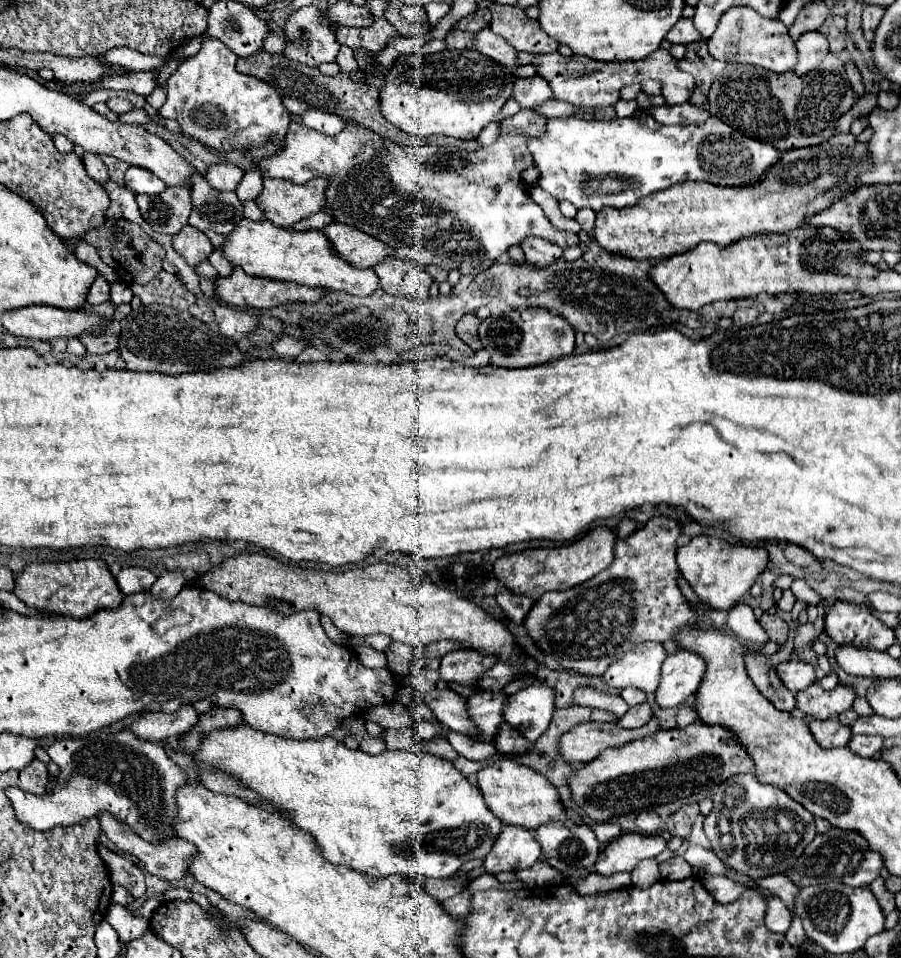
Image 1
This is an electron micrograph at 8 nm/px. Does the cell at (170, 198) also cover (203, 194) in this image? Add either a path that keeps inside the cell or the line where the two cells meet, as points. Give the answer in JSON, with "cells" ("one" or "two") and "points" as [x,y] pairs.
{"cells":"two","points":[[188,224],[188,219],[193,209],[191,198],[192,191]]}

